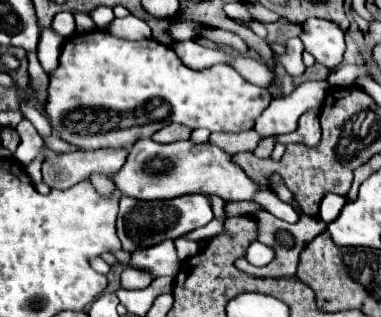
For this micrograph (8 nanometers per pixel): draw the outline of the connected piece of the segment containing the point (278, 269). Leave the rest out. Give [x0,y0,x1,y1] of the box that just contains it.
[235,246,301,278]

